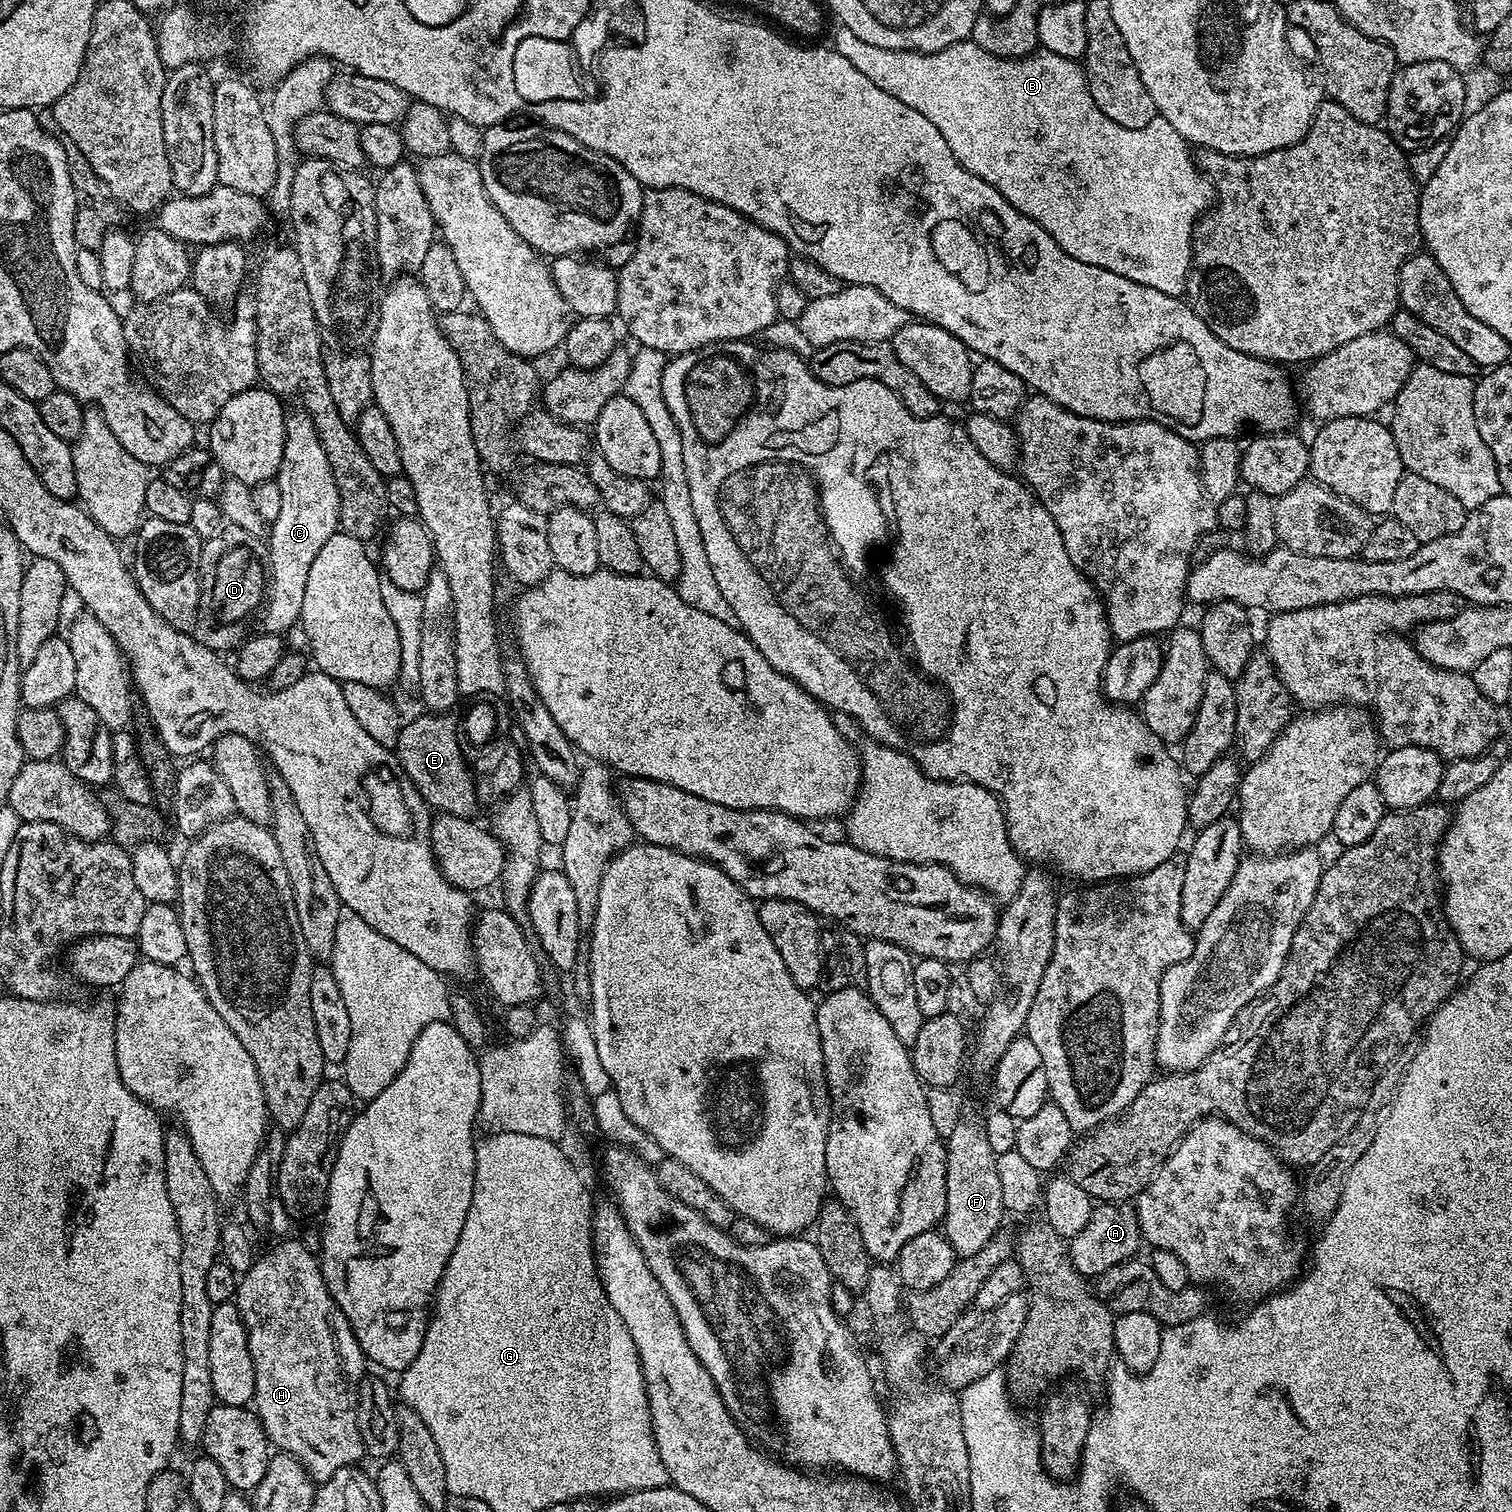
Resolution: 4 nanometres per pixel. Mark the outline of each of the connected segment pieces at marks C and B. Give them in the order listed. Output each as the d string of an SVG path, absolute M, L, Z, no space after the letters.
M303 410L289 411L284 417L284 449L282 462L274 479L282 490L282 507L270 526L266 544L266 608L263 631L288 634L300 623L302 597L306 595L306 578L318 550L326 538L340 526L340 495L334 482L330 458L322 450L318 430Z
M843 26L837 29L836 37L830 41L834 51L842 54L842 58L846 58L846 62L850 62L854 70L862 70L862 74L866 74L866 78L870 78L874 86L886 90L886 94L894 94L898 102L906 102L906 106L923 114L942 134L942 138L946 138L946 146L950 146L954 158L958 158L961 166L970 170L970 174L982 178L982 182L990 182L990 186L994 186L994 190L998 190L998 194L1002 194L1002 198L1006 198L1006 202L1010 202L1014 210L1038 222L1038 226L1042 226L1042 230L1046 230L1046 234L1050 234L1050 238L1054 238L1054 242L1058 242L1058 246L1062 246L1062 250L1066 250L1070 258L1078 258L1078 262L1086 262L1090 266L1102 266L1102 270L1122 274L1122 278L1130 278L1130 282L1138 282L1142 286L1152 286L1154 290L1162 290L1162 294L1179 297L1185 295L1188 271L1192 268L1192 231L1196 228L1196 221L1213 207L1214 193L1207 176L1197 168L1193 149L1188 141L1182 138L1182 134L1178 134L1178 130L1174 130L1174 126L1170 126L1170 122L1166 122L1166 118L1158 114L1141 128L1127 128L1118 126L1118 122L1110 122L1110 118L1106 118L1106 114L1098 110L1090 94L1083 67L1077 61L1062 58L1058 54L1037 50L1031 56L1019 56L1018 59L1011 60L982 50L982 46L972 43L971 39L946 46L946 50L937 52L882 50L882 46L870 46L870 42L862 42L862 38L854 34L854 30Z

